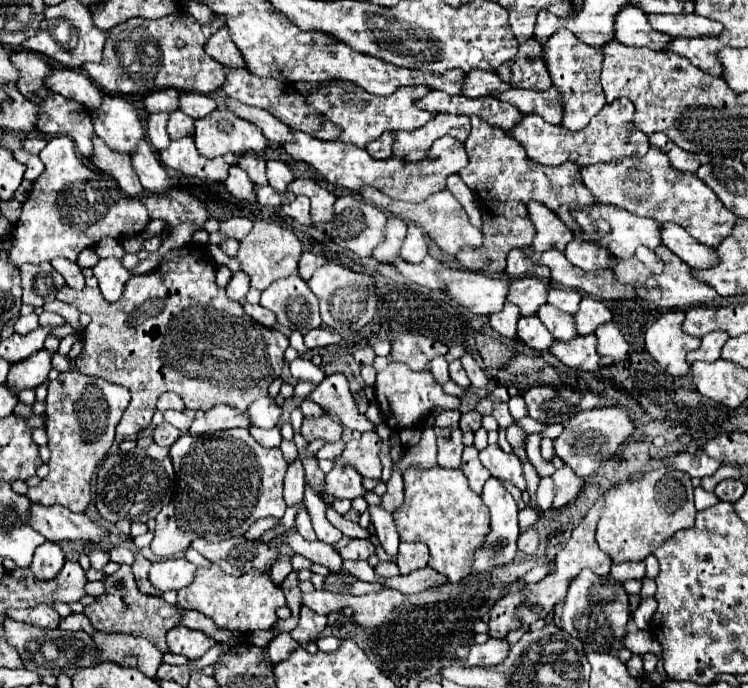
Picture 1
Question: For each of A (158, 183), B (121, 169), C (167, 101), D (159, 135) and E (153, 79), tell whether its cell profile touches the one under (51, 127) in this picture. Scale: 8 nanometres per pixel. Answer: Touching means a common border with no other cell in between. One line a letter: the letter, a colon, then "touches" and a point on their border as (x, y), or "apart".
A: apart
B: touches (92, 146)
C: apart
D: apart
E: apart

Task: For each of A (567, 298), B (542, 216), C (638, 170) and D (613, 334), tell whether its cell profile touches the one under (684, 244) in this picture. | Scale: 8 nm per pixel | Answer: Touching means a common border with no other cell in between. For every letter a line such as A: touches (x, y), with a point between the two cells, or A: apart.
A: apart
B: apart
C: touches (689, 233)
D: apart

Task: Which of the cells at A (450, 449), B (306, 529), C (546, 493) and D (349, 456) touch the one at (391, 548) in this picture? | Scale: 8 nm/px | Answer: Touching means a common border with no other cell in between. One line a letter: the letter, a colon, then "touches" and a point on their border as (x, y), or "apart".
A: apart
B: apart
C: apart
D: apart

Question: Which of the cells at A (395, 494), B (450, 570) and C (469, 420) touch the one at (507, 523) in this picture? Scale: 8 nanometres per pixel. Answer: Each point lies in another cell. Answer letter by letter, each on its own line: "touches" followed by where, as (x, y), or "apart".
A: apart
B: touches (485, 534)
C: apart

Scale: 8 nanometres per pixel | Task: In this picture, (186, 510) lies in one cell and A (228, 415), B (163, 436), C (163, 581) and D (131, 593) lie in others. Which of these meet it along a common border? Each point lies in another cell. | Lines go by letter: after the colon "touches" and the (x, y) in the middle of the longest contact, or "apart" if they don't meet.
A: touches (217, 432)
B: touches (175, 440)
C: touches (170, 557)
D: apart

